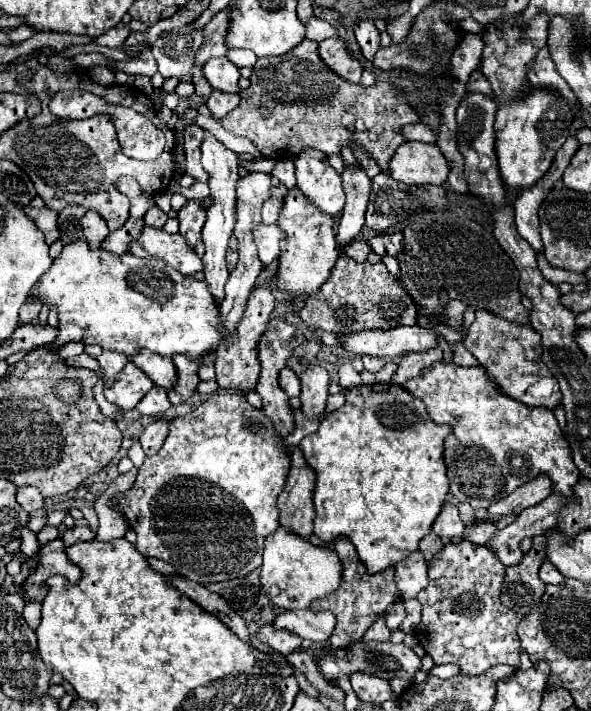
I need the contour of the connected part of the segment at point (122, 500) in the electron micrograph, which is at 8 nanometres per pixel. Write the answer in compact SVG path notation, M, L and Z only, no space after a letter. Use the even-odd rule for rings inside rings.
M216 392L192 412L174 418L168 438L156 454L146 456L134 486L112 498L112 508L122 512L138 534L138 552L172 564L180 576L202 586L242 578L262 566L264 540L280 526L276 498L290 470L290 458L276 440L272 422L252 408L244 394Z

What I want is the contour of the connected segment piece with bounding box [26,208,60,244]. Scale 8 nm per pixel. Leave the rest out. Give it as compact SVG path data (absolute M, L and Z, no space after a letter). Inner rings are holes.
M26 208L26 214L42 230L42 234L46 238L46 244L52 244L52 242L56 242L60 238L60 232L58 232L58 226L56 226L56 212L54 210L48 210L48 208L40 208L40 210Z

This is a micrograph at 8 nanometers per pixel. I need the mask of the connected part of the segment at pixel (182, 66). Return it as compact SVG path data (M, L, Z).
M190 24L174 32L164 32L156 40L156 44L152 44L152 54L158 62L158 72L164 78L176 76L180 80L190 82L194 54L198 52L200 46L202 46L202 32L192 30Z

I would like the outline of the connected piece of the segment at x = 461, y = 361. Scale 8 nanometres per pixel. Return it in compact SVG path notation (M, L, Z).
M462 342L452 344L450 348L452 348L454 364L458 364L458 366L478 366L478 360L472 356L472 352L466 346L462 346Z

